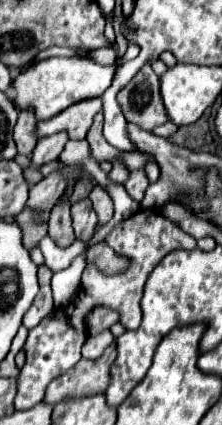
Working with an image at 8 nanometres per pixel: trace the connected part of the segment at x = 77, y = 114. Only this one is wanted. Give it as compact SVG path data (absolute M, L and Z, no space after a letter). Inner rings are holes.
M89 99L87 103L77 103L71 105L67 111L61 111L59 115L47 119L47 121L37 121L35 125L35 135L37 139L55 135L59 131L65 131L69 139L85 139L93 115L101 111L101 99Z

